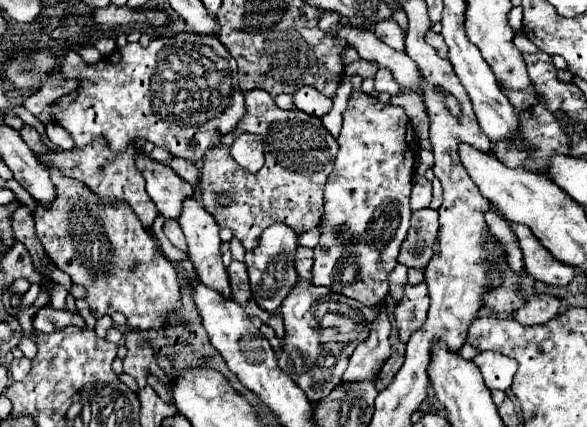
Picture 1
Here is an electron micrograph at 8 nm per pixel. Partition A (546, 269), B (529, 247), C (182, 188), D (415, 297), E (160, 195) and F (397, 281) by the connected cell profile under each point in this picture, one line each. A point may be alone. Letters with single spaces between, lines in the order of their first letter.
A B
C E
D
F

